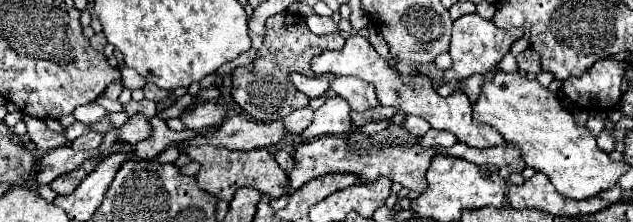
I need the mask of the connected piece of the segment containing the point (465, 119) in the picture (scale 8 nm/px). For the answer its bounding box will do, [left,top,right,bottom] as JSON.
[311,36,505,148]

